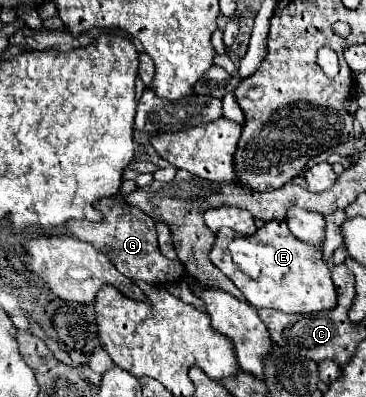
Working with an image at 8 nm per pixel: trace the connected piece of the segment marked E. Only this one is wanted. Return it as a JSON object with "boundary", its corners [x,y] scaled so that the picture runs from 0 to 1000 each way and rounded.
{"boundary":[[[735,557],[680,597],[604,577],[577,632],[577,657],[642,713],[697,778],[740,773],[773,788],[861,788],[899,783],[921,768],[915,718],[883,637],[817,607],[773,557]]]}

